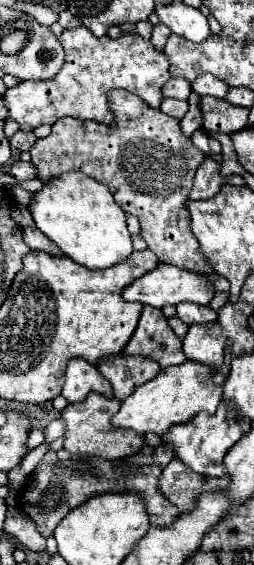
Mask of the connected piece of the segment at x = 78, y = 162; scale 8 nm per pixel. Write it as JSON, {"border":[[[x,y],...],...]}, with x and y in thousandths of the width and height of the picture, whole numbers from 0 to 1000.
{"border":[[[449,159],[433,166],[433,191],[457,202],[441,223],[236,209],[205,223],[197,241],[150,244],[118,262],[126,290],[157,304],[150,315],[197,322],[205,315],[283,301],[331,304],[425,329],[465,365],[551,389],[559,421],[630,464],[717,471],[772,485],[835,481],[835,471],[780,446],[780,425],[748,404],[732,370],[764,308],[811,273],[709,234],[701,209],[559,184],[543,170],[496,159]]]}

